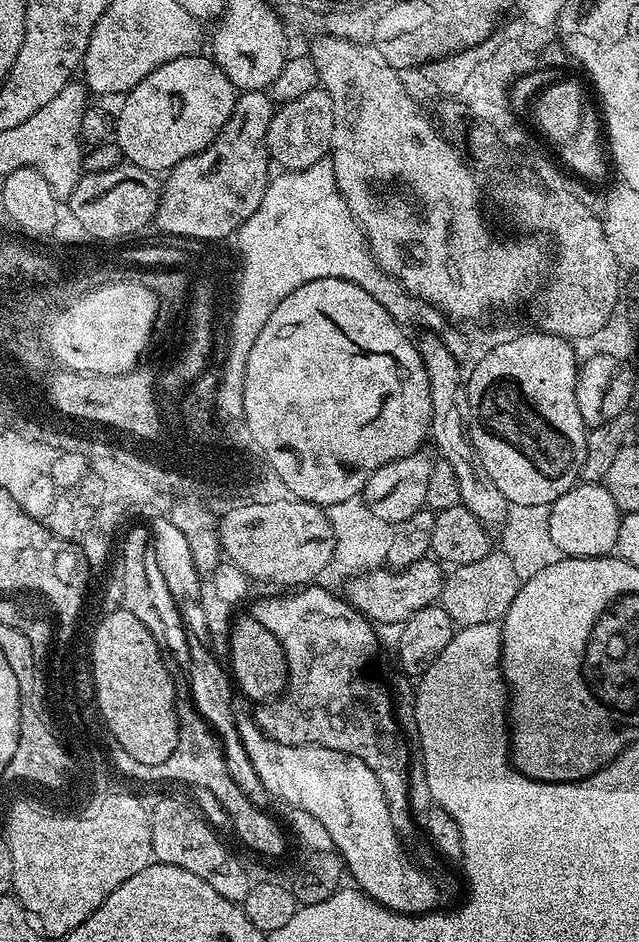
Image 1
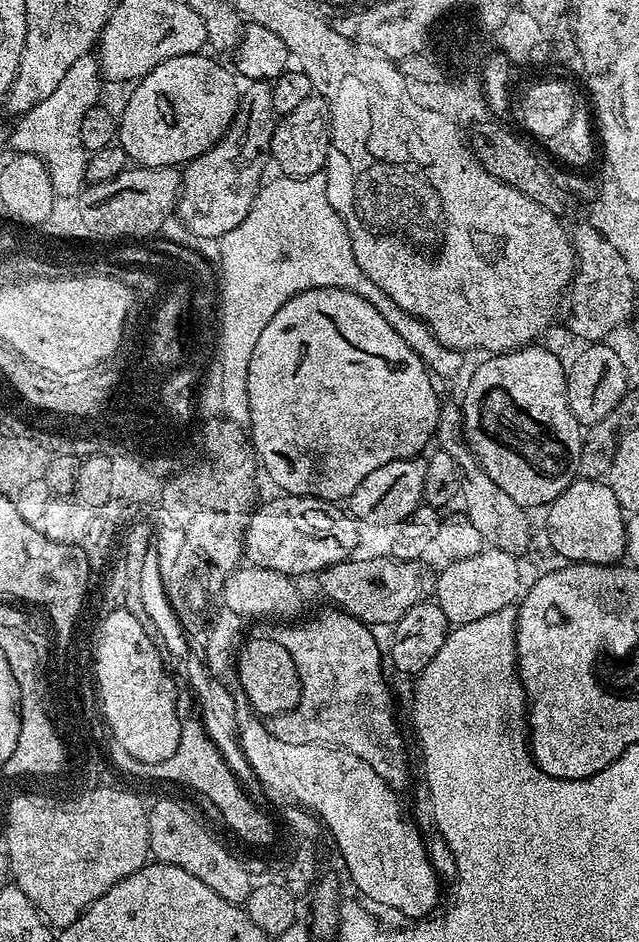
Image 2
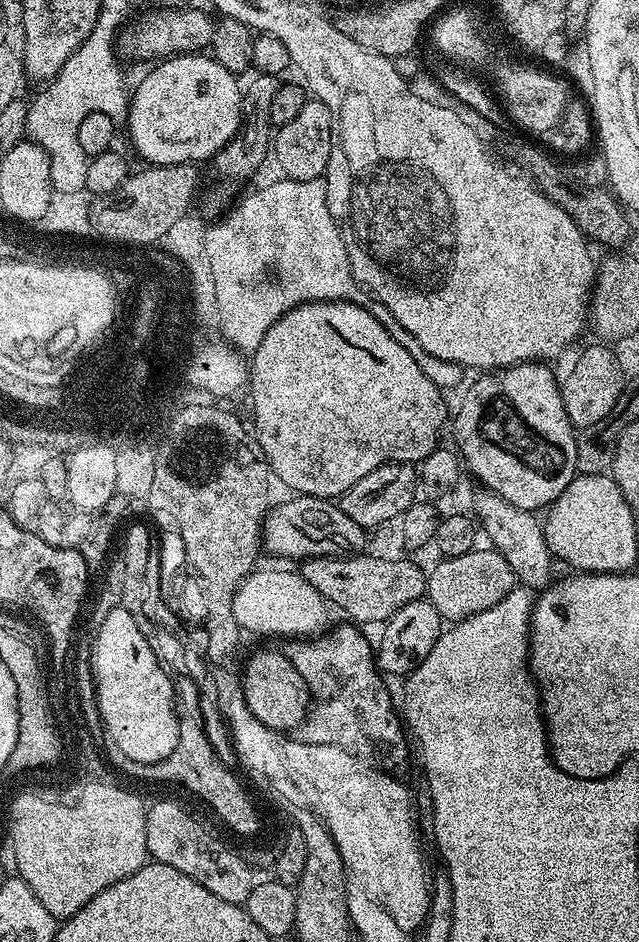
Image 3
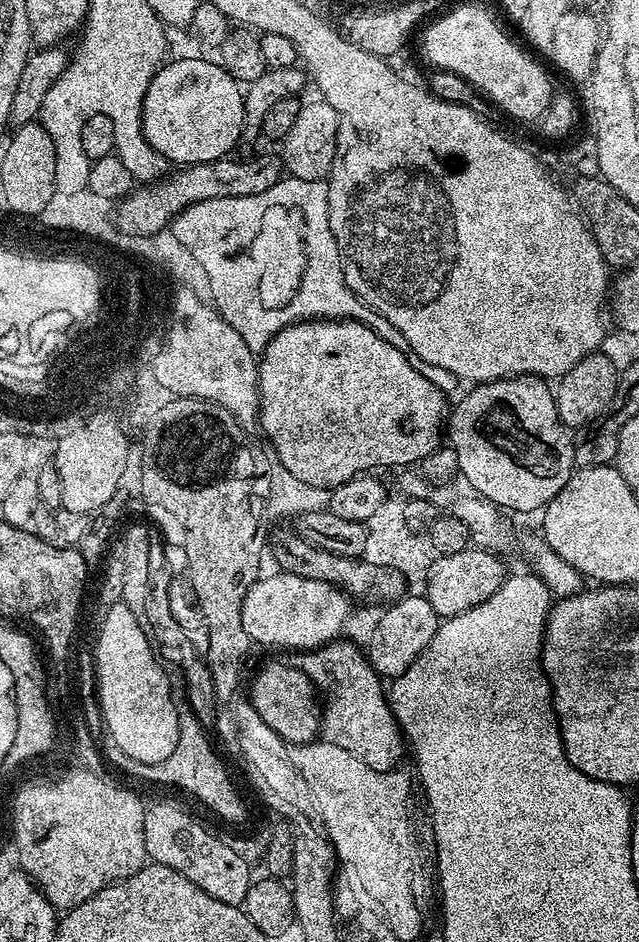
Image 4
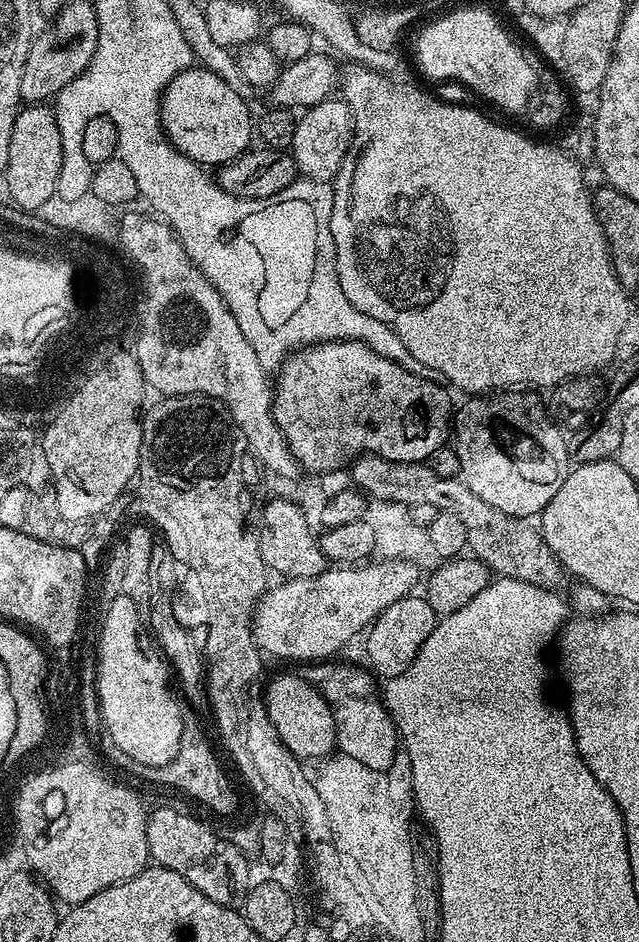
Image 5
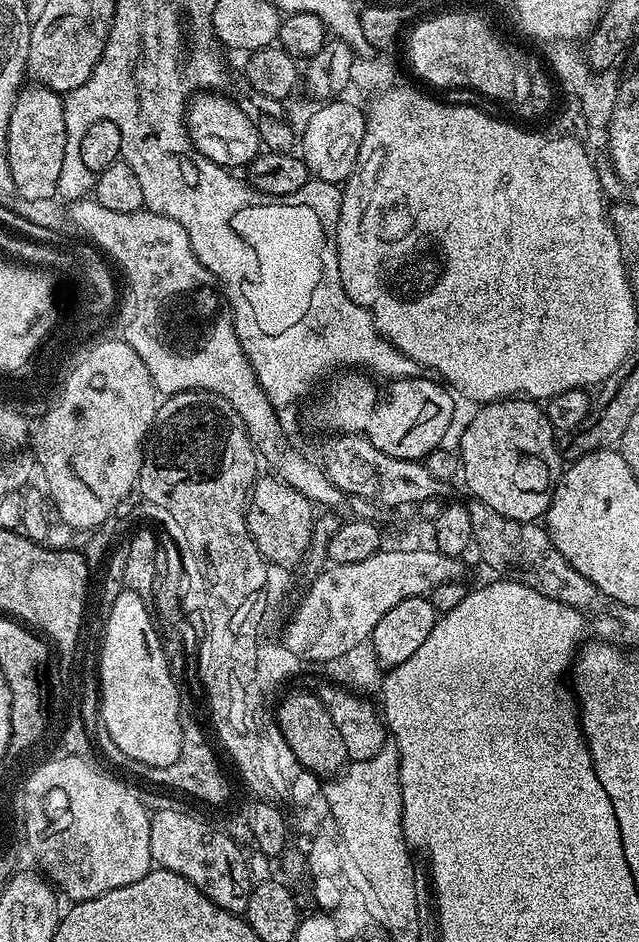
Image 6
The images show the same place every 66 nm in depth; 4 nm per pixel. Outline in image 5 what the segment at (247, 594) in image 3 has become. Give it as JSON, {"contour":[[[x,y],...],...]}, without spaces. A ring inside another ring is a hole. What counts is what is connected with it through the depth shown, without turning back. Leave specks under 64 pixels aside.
{"contour":[[[377,559],[375,562],[357,562],[351,566],[332,566],[322,574],[310,578],[285,579],[276,582],[280,583],[276,585],[273,583],[251,611],[252,634],[256,645],[269,657],[277,656],[280,660],[323,662],[335,657],[335,652],[346,647],[356,635],[359,637],[373,620],[378,619],[382,610],[386,610],[386,606],[394,606],[394,602],[403,596],[413,595],[417,591],[420,570],[422,568],[419,563],[408,560]]]}

